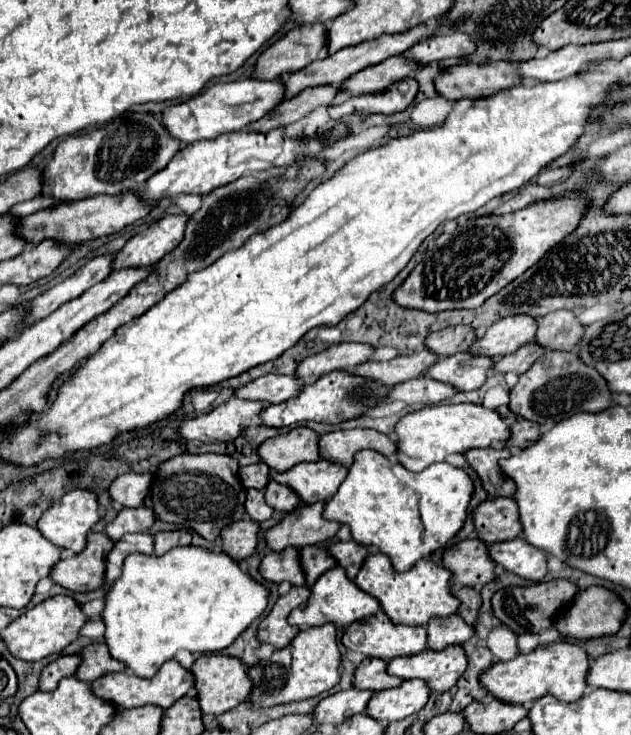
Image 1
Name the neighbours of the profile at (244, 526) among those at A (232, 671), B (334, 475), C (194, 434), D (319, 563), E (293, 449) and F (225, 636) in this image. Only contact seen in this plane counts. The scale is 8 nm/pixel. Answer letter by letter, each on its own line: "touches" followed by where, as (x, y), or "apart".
A: apart
B: apart
C: apart
D: apart
E: apart
F: touches (232, 556)

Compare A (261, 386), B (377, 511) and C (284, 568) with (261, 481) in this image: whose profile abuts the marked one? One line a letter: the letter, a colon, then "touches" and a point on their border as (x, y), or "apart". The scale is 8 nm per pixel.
A: apart
B: apart
C: apart

